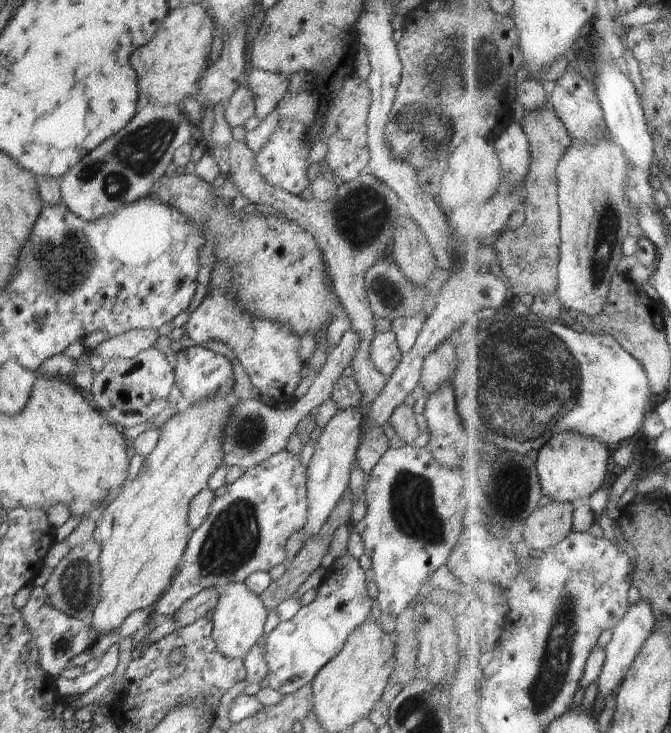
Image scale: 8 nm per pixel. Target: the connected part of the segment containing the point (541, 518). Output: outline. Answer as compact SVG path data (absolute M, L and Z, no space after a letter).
M553 501L540 507L526 522L524 536L530 548L548 551L568 538L574 528L573 503Z

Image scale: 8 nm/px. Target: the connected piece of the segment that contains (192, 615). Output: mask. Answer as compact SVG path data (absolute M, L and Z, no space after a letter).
M212 587L201 590L196 596L184 602L175 614L172 615L174 622L176 622L176 628L188 626L196 622L198 618L205 617L210 610L214 610L219 594L220 589Z

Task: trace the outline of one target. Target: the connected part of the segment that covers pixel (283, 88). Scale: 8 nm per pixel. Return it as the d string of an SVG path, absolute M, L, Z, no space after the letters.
M250 68L246 71L246 84L254 96L255 115L266 120L273 113L278 102L286 96L290 88L292 74L282 75L276 72Z

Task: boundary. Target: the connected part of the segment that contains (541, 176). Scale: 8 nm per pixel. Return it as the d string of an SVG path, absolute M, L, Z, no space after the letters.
M552 100L540 110L534 110L532 114L526 113L522 120L526 134L530 136L533 163L530 174L527 176L524 187L526 189L526 220L525 224L516 232L504 234L494 248L499 254L498 265L501 272L510 280L510 299L518 300L523 294L530 294L535 299L548 296L552 298L554 292L558 292L560 284L560 261L562 254L562 236L560 234L560 222L562 212L558 204L558 172L556 168L568 154L568 150L574 146L573 136L568 130L567 123L556 112L556 106Z

